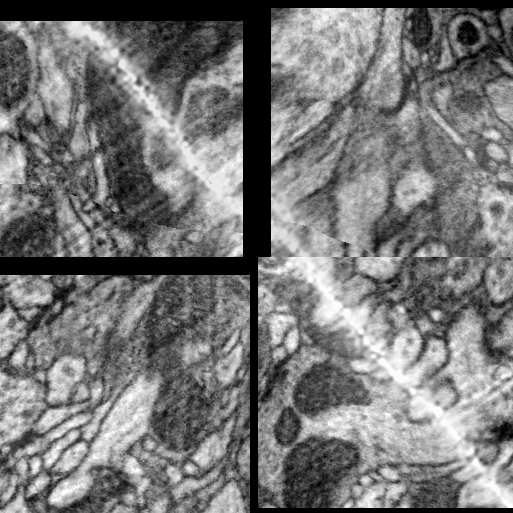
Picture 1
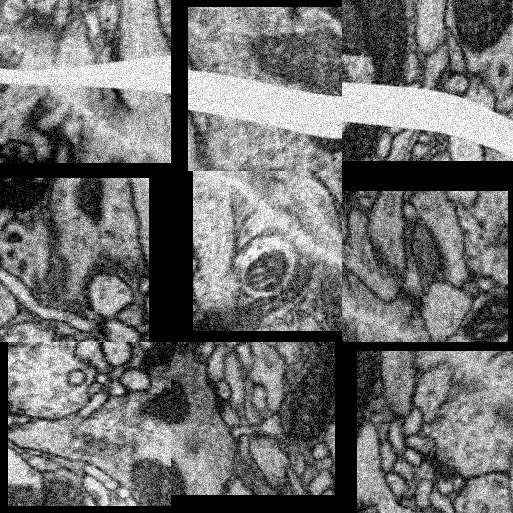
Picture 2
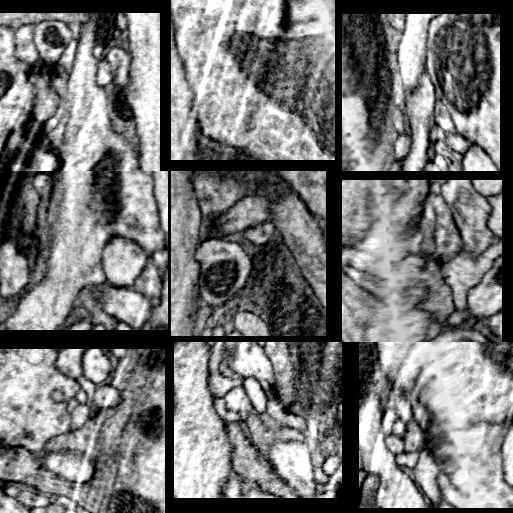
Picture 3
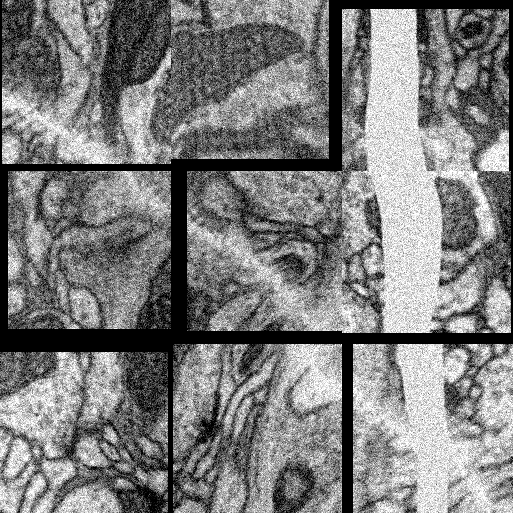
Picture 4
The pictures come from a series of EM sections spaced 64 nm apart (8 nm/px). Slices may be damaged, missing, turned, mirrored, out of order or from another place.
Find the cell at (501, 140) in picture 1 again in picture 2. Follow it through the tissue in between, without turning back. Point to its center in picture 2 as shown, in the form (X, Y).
(52, 121)

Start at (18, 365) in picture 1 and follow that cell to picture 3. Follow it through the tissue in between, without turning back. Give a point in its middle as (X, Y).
(464, 272)

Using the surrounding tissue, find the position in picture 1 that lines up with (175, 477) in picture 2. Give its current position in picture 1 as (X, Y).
(299, 465)

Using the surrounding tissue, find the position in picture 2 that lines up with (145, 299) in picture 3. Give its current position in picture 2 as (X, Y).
(128, 326)

